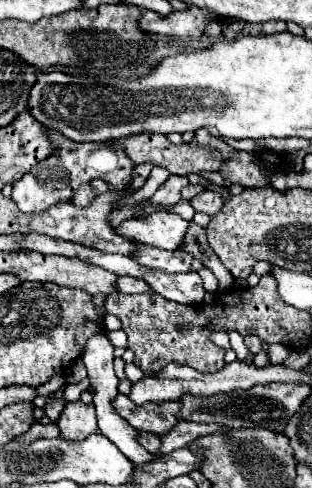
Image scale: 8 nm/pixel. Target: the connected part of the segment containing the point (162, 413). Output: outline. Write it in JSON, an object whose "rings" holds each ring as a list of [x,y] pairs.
{"rings":[[[118,395],[116,401],[112,401],[112,407],[116,407],[116,413],[122,419],[126,419],[134,429],[162,435],[178,423],[180,403],[172,401],[172,403],[162,403],[162,405],[156,405],[156,403],[136,405],[126,395]]]}

